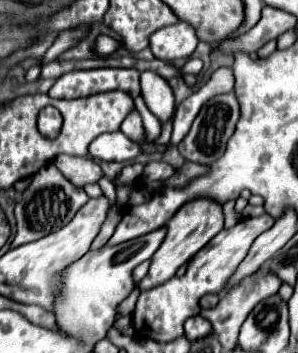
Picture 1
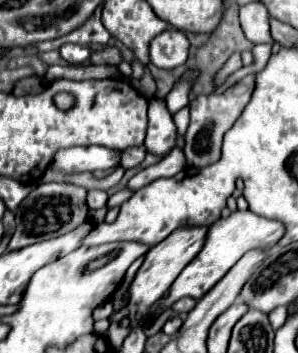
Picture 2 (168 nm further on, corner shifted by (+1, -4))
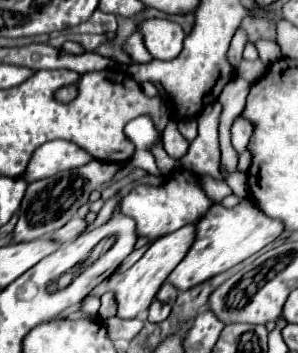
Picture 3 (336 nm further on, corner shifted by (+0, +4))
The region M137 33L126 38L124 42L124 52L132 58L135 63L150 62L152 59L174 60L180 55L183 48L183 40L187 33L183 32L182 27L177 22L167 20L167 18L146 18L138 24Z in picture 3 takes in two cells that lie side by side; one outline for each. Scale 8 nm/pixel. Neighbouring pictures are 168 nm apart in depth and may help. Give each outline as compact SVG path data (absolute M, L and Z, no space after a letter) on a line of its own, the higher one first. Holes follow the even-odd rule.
M154 17L142 20L137 27L137 33L141 35L152 59L169 61L180 55L187 33L183 32L177 22Z
M135 33L129 36L129 38L126 38L126 42L124 42L122 48L124 48L124 52L126 52L135 63L145 63L152 60L152 56L146 51L139 33Z

